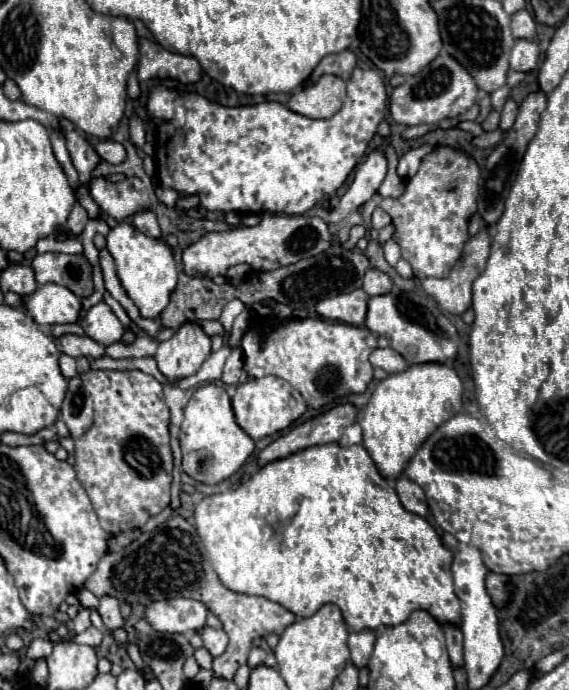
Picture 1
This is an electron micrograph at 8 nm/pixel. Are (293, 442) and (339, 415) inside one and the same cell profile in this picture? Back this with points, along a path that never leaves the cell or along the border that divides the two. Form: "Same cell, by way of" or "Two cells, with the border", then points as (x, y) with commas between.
Same cell, by way of (303, 431)

